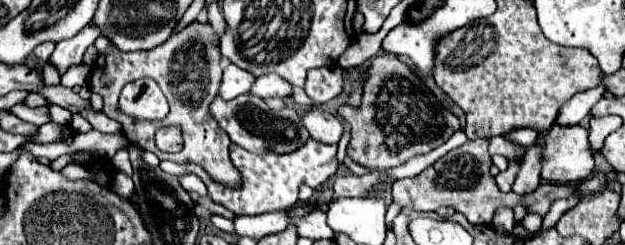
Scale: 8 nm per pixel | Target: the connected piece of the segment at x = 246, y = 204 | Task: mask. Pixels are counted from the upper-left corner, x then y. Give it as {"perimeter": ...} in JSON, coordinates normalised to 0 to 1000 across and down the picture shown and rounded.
{"perimeter":[[[498,563],[496,580],[490,580],[480,612],[474,612],[467,629],[422,629],[422,637],[416,637],[416,629],[400,629],[397,612],[371,588],[368,596],[368,653],[381,686],[381,702],[387,710],[387,751],[381,776],[371,776],[365,759],[342,743],[320,678],[310,678],[310,669],[291,678],[282,661],[256,661],[256,686],[269,710],[278,710],[278,718],[314,710],[330,751],[333,792],[342,824],[362,841],[365,857],[371,857],[381,882],[390,882],[390,873],[406,882],[406,873],[422,873],[422,865],[438,865],[438,857],[461,857],[477,824],[480,743],[490,743],[496,767],[509,767],[528,718],[534,718],[541,678],[544,678],[538,653],[538,612],[541,612],[538,588],[528,596],[528,588],[517,588]]]}

